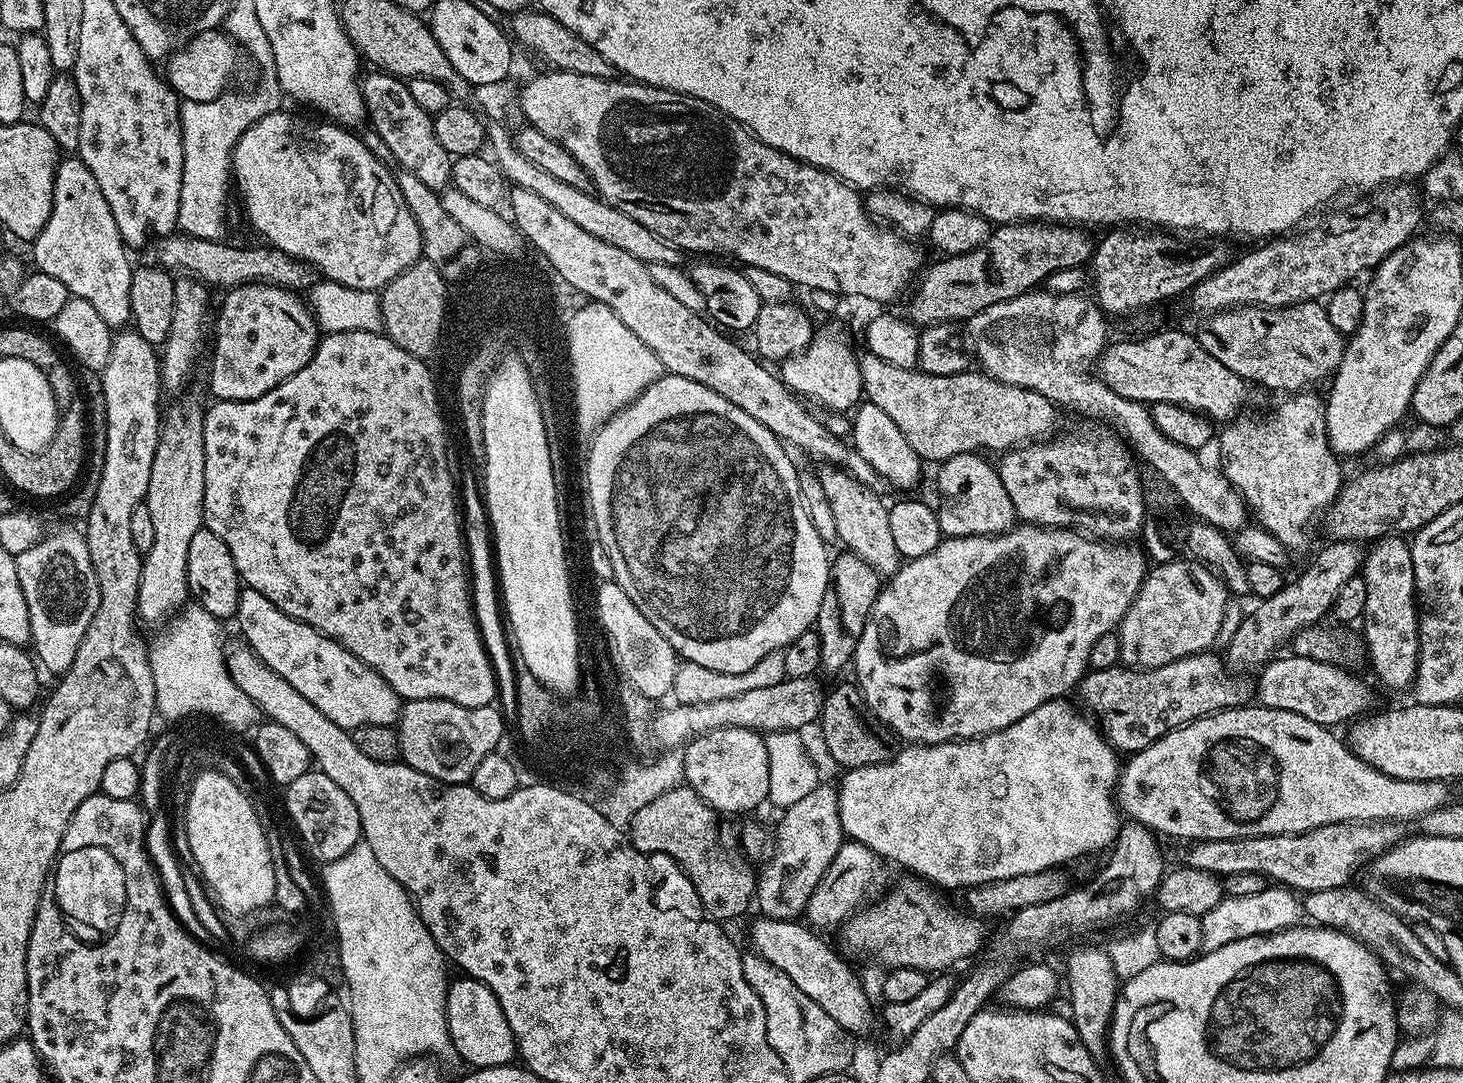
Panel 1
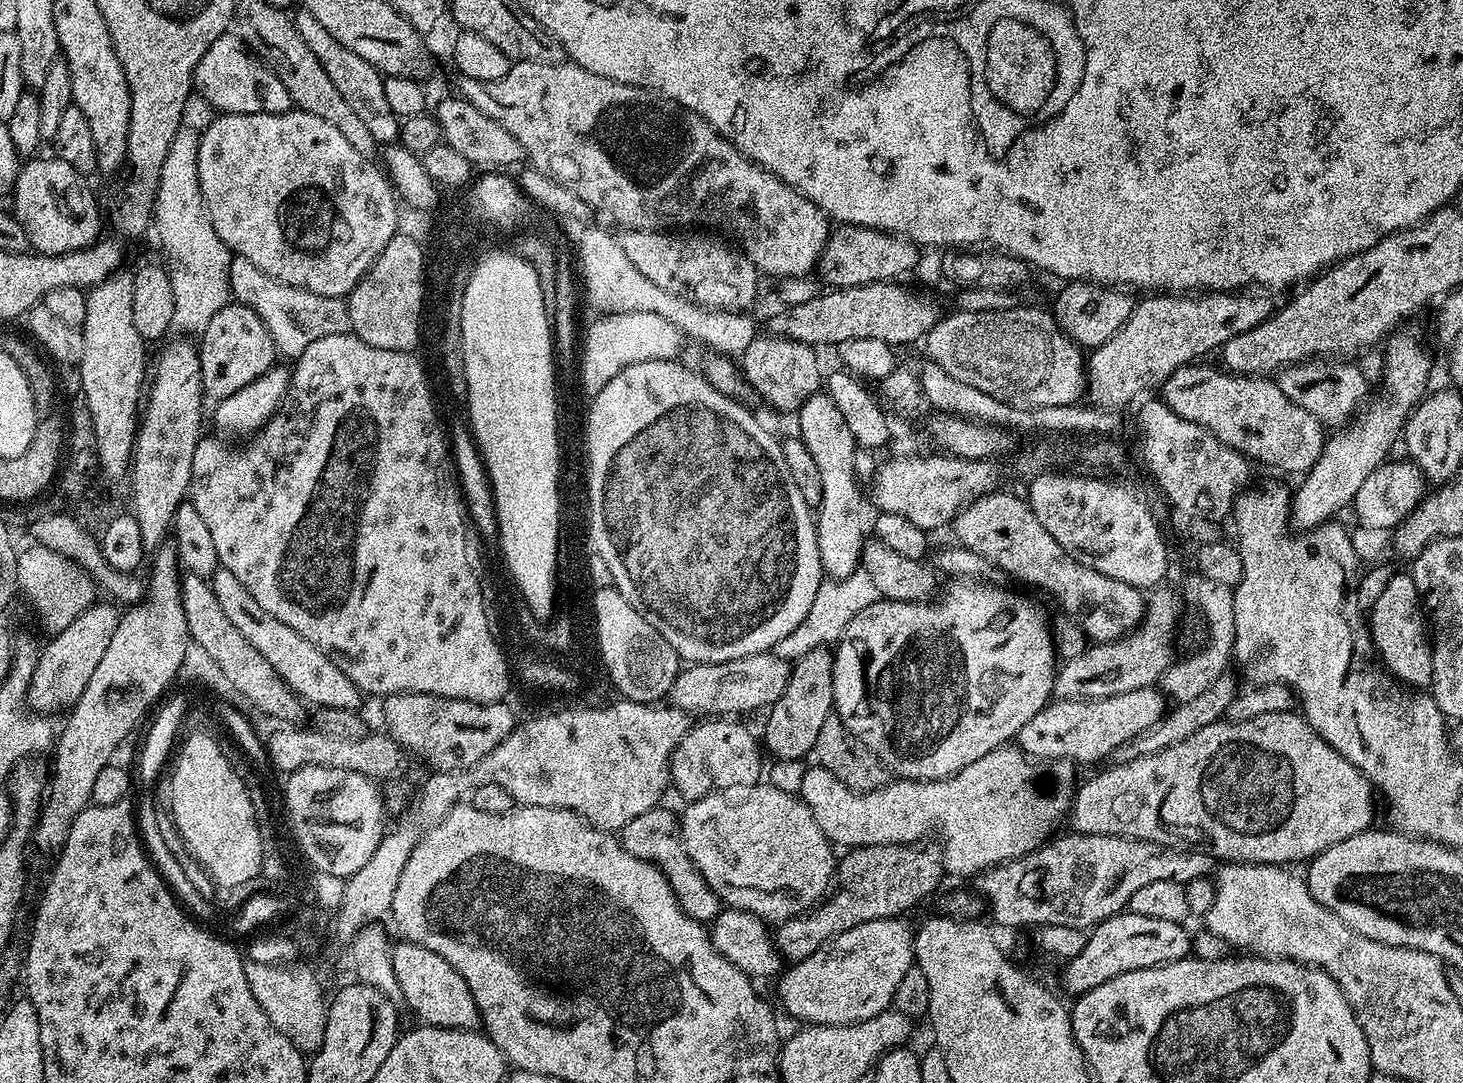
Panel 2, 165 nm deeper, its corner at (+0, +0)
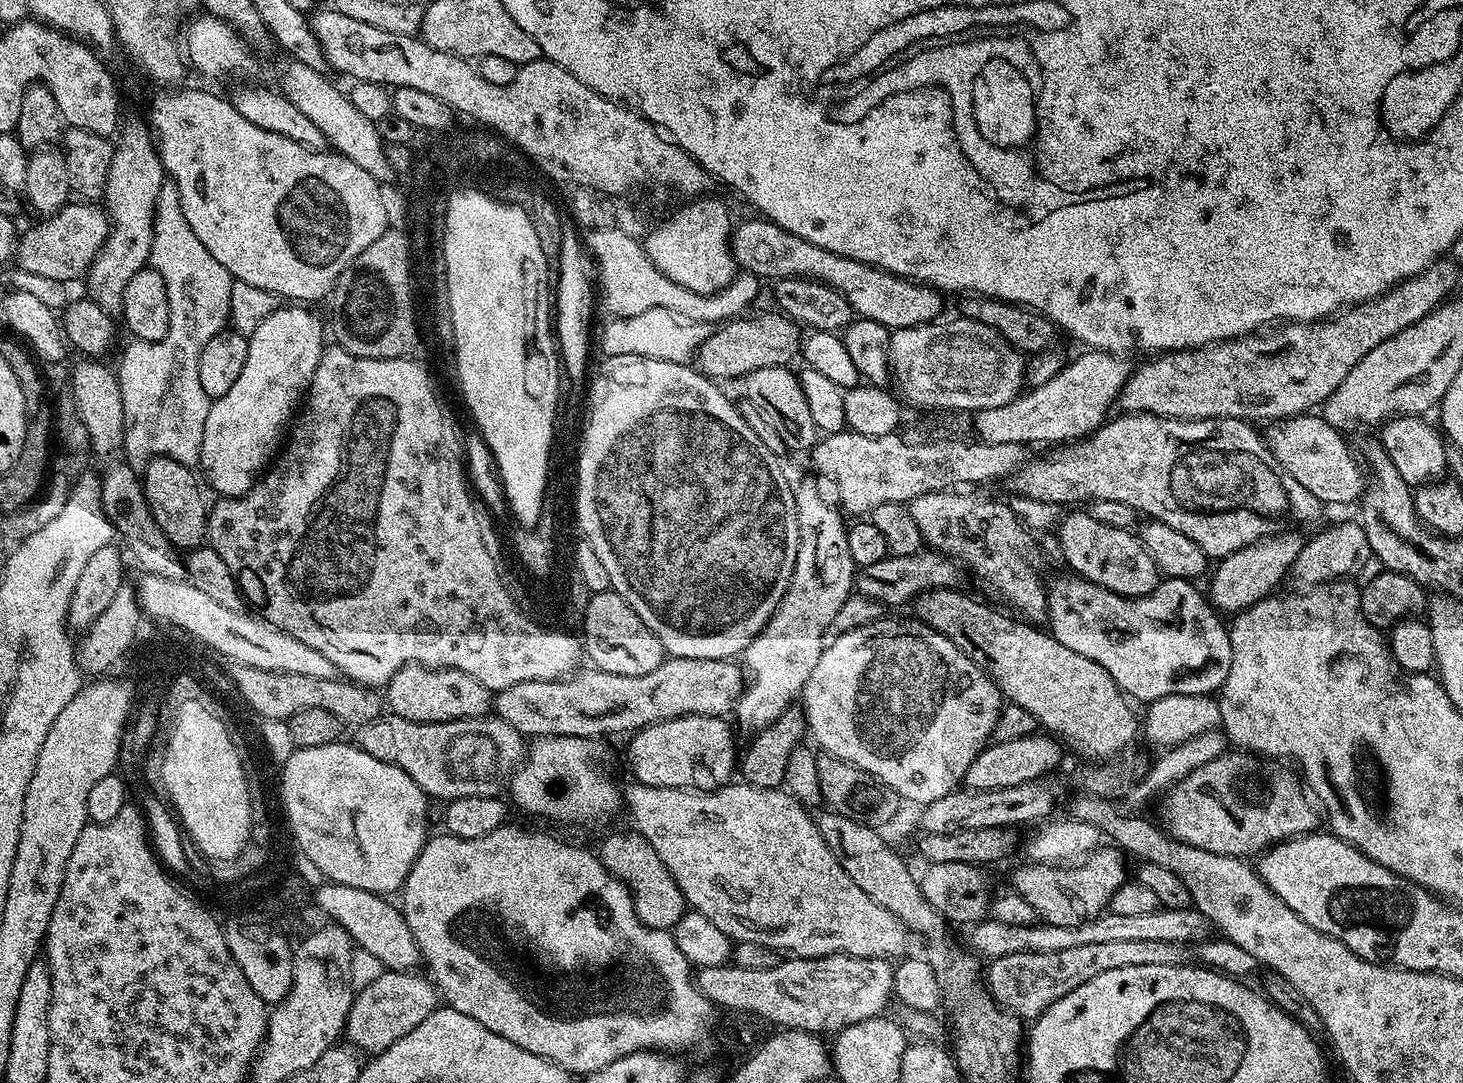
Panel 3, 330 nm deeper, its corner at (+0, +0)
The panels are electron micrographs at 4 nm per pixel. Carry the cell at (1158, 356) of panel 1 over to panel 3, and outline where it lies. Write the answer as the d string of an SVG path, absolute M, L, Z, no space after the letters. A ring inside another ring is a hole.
M1320 414L1290 416L1267 425L1266 443L1268 449L1278 458L1282 470L1302 482L1310 494L1320 501L1321 505L1352 504L1361 499L1366 487L1366 472L1356 465L1348 444L1343 440L1341 429L1328 424ZM1364 471L1364 472L1363 472Z

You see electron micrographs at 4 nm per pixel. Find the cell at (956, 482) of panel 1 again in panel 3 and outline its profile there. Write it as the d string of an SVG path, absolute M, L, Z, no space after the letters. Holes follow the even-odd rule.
M1075 574L1067 575L1060 576L1053 584L1051 581L1047 585L1047 627L1050 629L1052 637L1058 642L1062 642L1062 646L1067 646L1070 650L1074 650L1074 654L1082 654L1082 658L1090 658L1094 662L1098 662L1098 666L1102 666L1102 670L1106 670L1110 674L1110 678L1114 678L1114 682L1120 687L1120 691L1124 693L1125 697L1131 698L1133 701L1144 700L1143 702L1151 702L1162 699L1166 695L1188 694L1211 696L1219 693L1220 688L1226 682L1226 674L1230 674L1230 662L1232 661L1232 647L1230 646L1230 638L1228 637L1228 628L1226 627L1225 621L1224 624L1220 621L1223 619L1218 615L1216 609L1212 607L1207 595L1201 589L1199 592L1195 588L1197 585L1193 581L1164 578L1161 579L1160 583L1156 585L1156 588L1149 596L1135 597L1119 596L1102 586L1098 586L1094 582L1084 580L1080 576Z

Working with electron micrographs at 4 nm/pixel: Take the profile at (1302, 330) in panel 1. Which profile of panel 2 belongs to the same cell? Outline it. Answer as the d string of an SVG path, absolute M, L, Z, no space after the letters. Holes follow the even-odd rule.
M1316 358L1311 362L1301 362L1291 368L1283 369L1279 373L1278 383L1282 394L1286 394L1290 402L1314 414L1328 430L1339 429L1353 419L1358 409L1365 403L1369 395L1367 392L1370 390L1370 383L1359 373L1355 363L1333 362L1328 358Z

